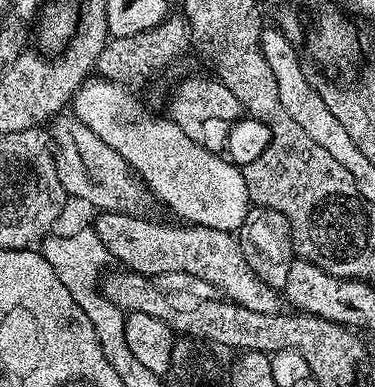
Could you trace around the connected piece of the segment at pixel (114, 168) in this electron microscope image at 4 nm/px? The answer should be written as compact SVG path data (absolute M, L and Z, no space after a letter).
M58 115L52 124L51 140L56 148L59 182L63 182L66 193L72 199L74 196L77 200L86 200L101 212L136 213L141 204L141 192L135 174L125 159L115 154L103 138L91 134L91 130L87 130L87 126L72 115Z

